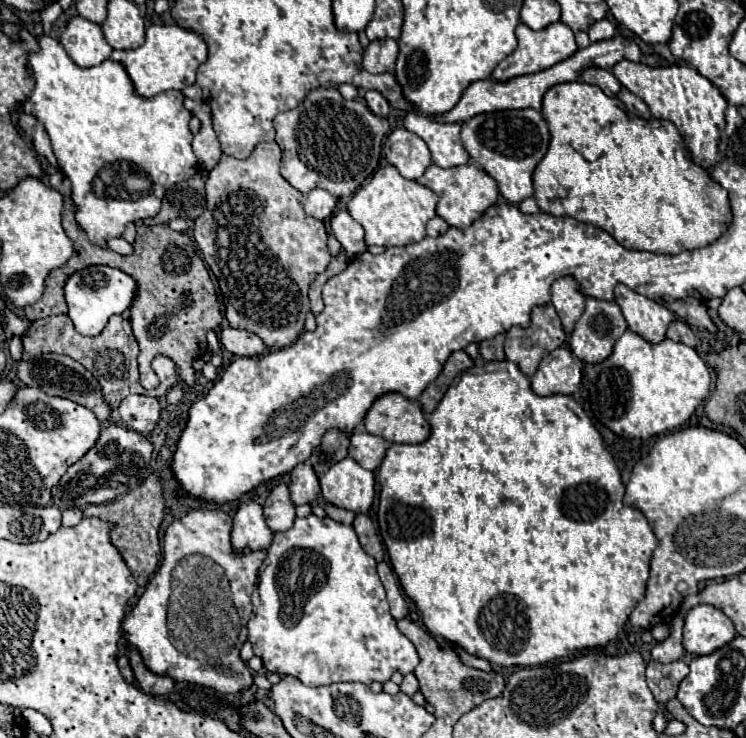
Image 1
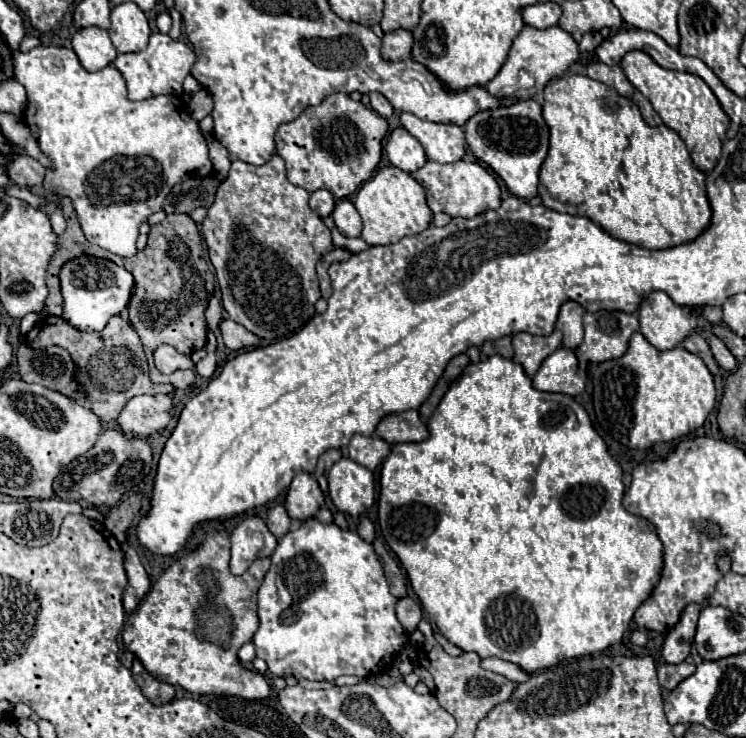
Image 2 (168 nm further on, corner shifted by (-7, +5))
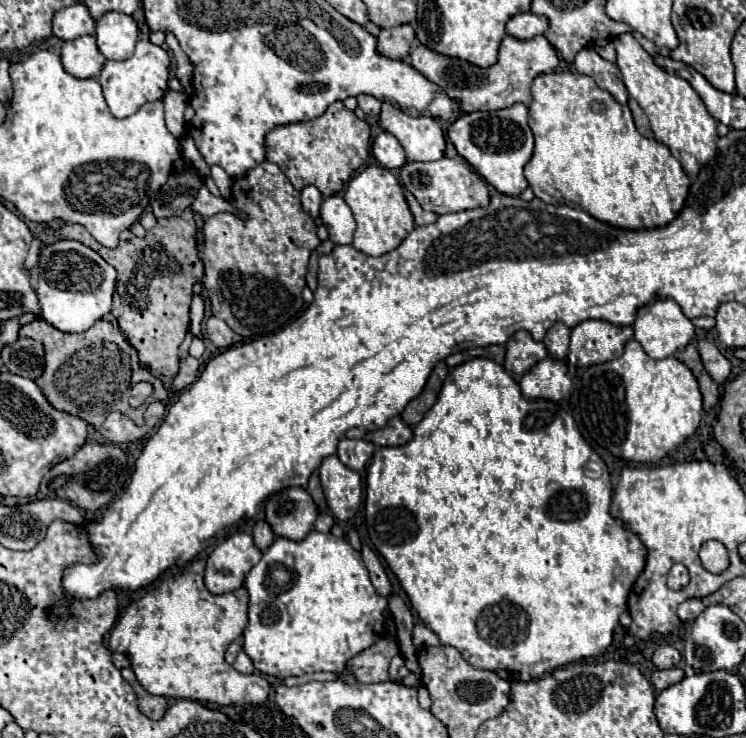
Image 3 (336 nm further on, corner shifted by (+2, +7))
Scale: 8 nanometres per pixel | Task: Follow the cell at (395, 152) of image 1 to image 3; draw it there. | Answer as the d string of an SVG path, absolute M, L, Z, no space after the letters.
M381 132L373 140L373 156L385 168L401 168L407 162L407 156L405 156L401 142L389 132Z

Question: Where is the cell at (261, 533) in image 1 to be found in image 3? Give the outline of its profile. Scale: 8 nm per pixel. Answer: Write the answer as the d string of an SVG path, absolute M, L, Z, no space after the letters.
M237 532L225 538L209 556L205 568L205 584L213 594L237 590L245 574L261 560L261 548L253 544L253 536Z

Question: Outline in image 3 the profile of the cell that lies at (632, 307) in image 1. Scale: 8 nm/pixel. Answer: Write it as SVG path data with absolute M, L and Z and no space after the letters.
M665 298L665 300L655 300L637 312L633 332L635 332L635 340L643 346L643 350L651 358L659 360L659 358L667 358L667 356L675 354L677 350L685 348L691 342L695 328L691 324L691 320L681 312L681 308L671 298Z

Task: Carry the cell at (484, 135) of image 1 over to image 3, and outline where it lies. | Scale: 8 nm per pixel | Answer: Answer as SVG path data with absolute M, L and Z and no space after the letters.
M513 104L495 112L471 112L461 114L447 130L449 140L455 144L459 156L463 156L479 176L483 176L497 192L507 196L519 196L525 188L523 168L533 154L533 132L527 124L529 108L525 104Z

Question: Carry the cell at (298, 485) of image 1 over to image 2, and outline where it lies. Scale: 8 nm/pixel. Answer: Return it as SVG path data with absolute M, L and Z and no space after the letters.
M310 474L294 476L294 480L286 492L286 500L284 500L284 508L286 508L288 516L304 522L304 520L316 516L316 512L322 506L324 506L324 494L322 494L318 482Z

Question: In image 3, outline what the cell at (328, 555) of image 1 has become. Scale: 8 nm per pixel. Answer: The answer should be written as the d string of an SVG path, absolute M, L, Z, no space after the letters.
M311 530L299 542L283 538L283 536L277 536L275 542L263 552L263 558L259 560L259 564L255 564L249 570L249 574L245 576L245 584L247 584L251 600L249 600L249 626L243 632L243 650L253 660L253 666L259 672L265 672L269 676L287 678L287 676L303 676L307 672L333 672L333 674L337 674L337 672L341 672L347 666L347 662L353 656L361 654L365 648L371 648L373 642L377 642L381 636L385 636L385 616L383 616L383 612L387 610L387 600L371 584L369 570L363 564L361 552L355 550L345 538L339 538L339 536L333 536L333 534L323 534L323 532L317 532L317 530Z

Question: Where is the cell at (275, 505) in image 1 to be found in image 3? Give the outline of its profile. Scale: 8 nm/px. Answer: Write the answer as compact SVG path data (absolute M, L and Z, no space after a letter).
M257 520L255 528L253 528L253 538L255 538L255 544L257 544L261 550L265 550L265 548L273 542L275 534L273 534L273 530L269 528L269 524L267 524L265 520Z

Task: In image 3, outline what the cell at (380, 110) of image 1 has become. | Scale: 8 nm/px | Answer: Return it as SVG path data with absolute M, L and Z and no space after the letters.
M359 94L359 96L357 96L357 102L359 102L359 108L361 108L367 116L377 116L379 110L381 110L381 102L379 102L375 96Z

